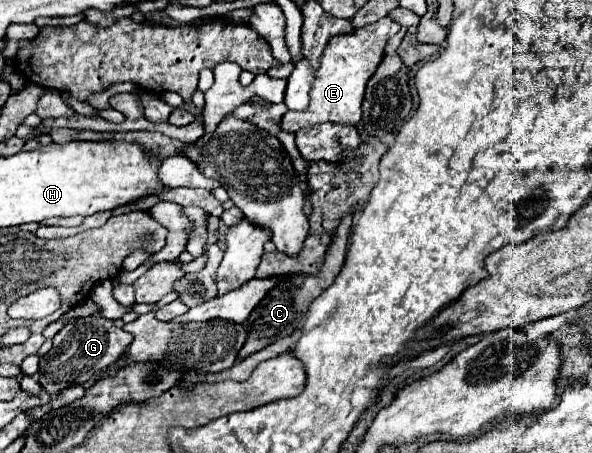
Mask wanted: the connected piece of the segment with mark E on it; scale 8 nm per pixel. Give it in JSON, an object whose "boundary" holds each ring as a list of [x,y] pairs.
{"boundary":[[[385,16],[375,24],[357,28],[351,34],[341,34],[337,38],[331,38],[329,44],[325,46],[321,64],[317,68],[317,80],[313,82],[309,108],[303,112],[287,112],[281,120],[281,130],[297,132],[305,126],[315,126],[315,124],[323,124],[323,122],[357,126],[361,122],[361,102],[363,102],[363,94],[365,94],[365,84],[377,70],[379,62],[383,60],[387,40],[393,34],[397,34],[399,28],[401,26],[395,20]]]}

